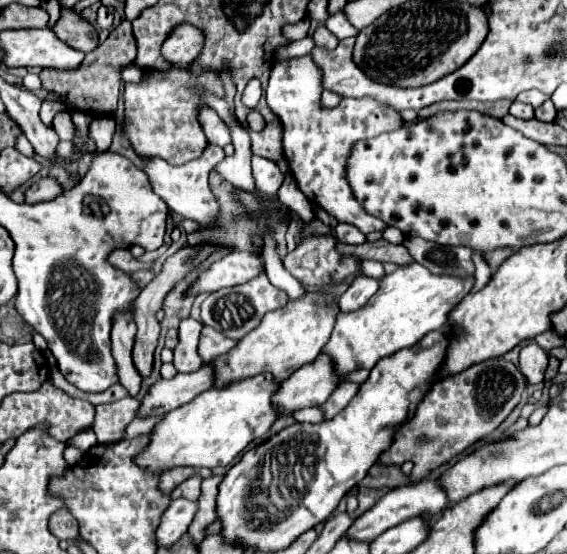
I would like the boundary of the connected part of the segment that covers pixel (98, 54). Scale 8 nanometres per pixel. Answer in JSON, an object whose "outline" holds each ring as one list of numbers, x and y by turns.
{"outline":[[123,20,117,28,111,30,109,38,99,44,93,52,89,52,85,56,85,62,79,70,73,72,51,72,51,70,43,70,41,74,41,88,45,92,55,94,65,108,73,108,73,110,81,110,87,112,95,118,103,118,103,116,111,116,115,118,115,110,117,110,117,100,119,100,119,88,123,86,121,80,121,68,131,66,135,62,135,38,133,38,133,28,129,20]]}

